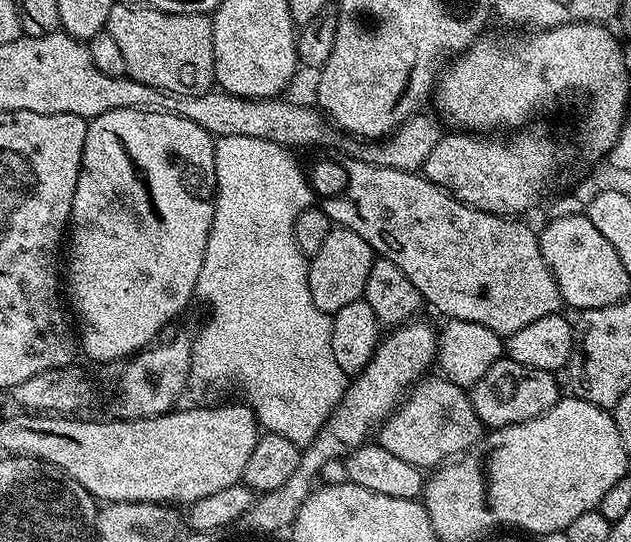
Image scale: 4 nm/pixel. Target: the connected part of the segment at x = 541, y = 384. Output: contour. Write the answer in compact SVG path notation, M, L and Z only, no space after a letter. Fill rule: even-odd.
M502 357L490 364L486 376L470 387L472 407L474 412L478 412L478 420L488 428L513 426L534 420L534 416L550 412L550 408L554 408L554 404L560 401L562 391L556 378L557 375L551 370L530 368L526 364L518 364L510 357Z

